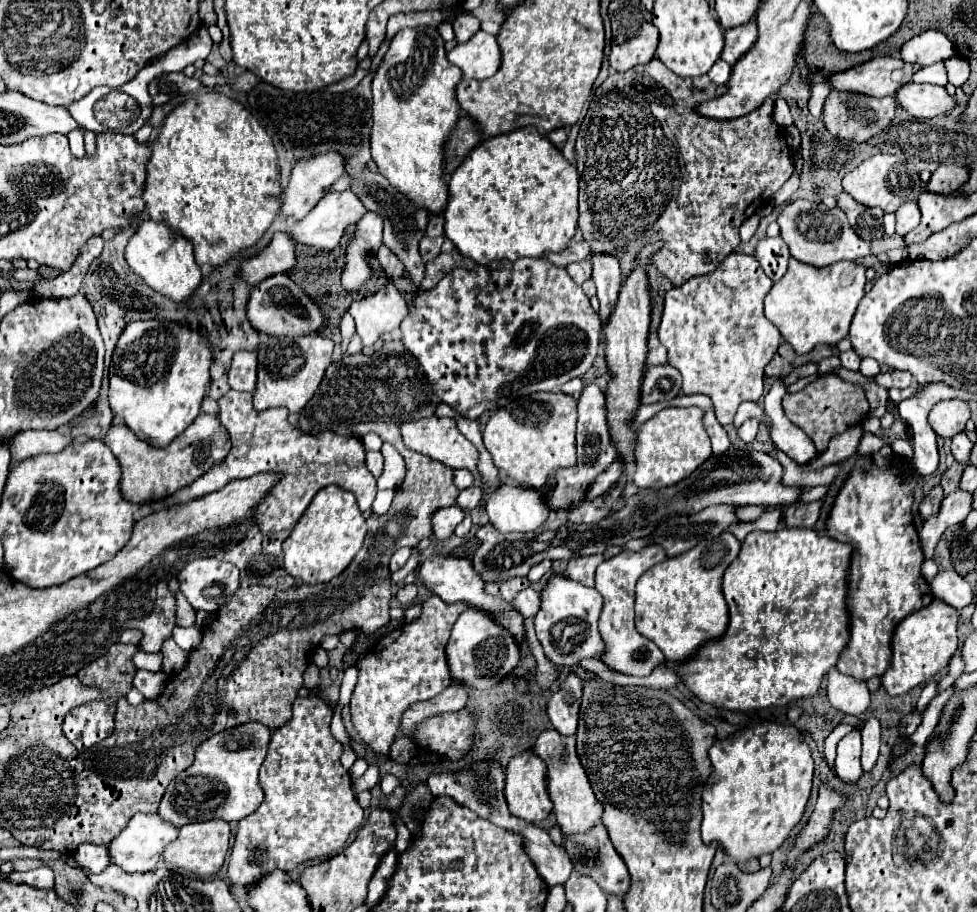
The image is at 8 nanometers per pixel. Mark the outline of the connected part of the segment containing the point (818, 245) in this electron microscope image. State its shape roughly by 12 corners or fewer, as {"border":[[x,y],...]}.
{"border":[[794,200],[778,216],[790,254],[824,268],[870,254],[840,208]]}

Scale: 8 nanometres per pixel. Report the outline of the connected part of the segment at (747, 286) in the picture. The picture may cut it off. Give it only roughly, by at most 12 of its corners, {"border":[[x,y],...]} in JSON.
{"border":[[734,252],[666,292],[658,338],[722,426],[764,392],[774,282]]}

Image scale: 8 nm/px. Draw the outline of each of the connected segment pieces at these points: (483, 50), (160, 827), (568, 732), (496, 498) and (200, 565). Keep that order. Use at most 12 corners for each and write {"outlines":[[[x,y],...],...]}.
{"outlines":[[[476,32],[448,52],[464,78],[486,80],[500,68],[492,34]],[[134,814],[106,844],[110,864],[150,872],[178,834],[160,814]],[[562,678],[548,716],[564,736],[574,736],[582,680]],[[502,484],[486,512],[500,532],[538,532],[550,508]],[[198,558],[178,572],[194,610],[218,612],[238,588],[238,568]]]}

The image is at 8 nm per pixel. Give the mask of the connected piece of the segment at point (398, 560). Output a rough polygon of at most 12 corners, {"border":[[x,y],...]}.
{"border":[[410,548],[396,550],[390,558],[390,572],[400,570],[410,556]]}

